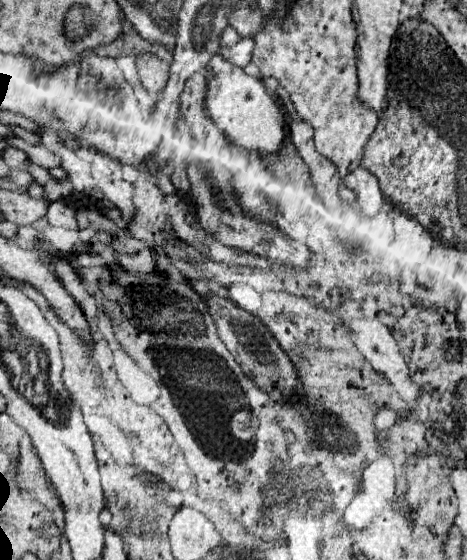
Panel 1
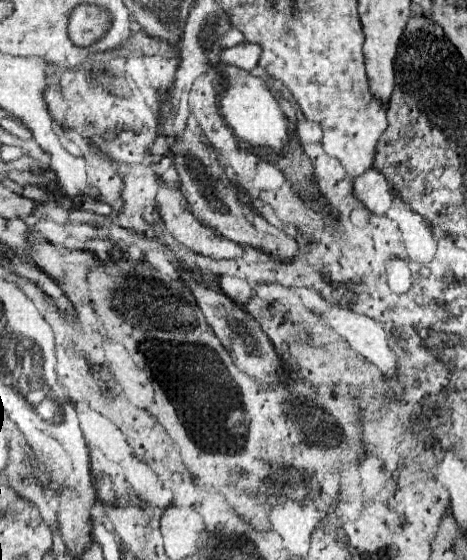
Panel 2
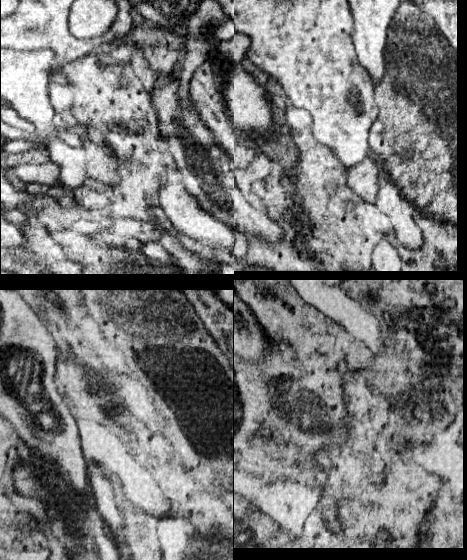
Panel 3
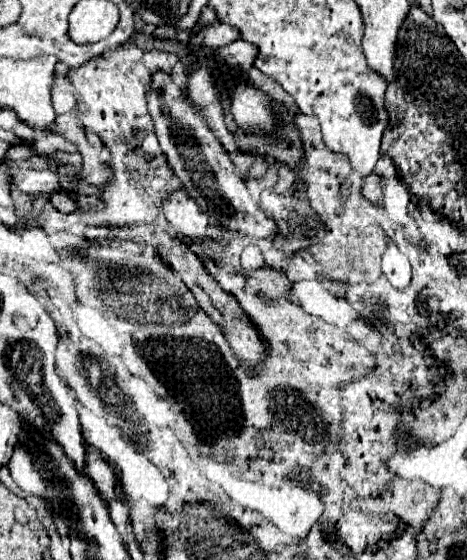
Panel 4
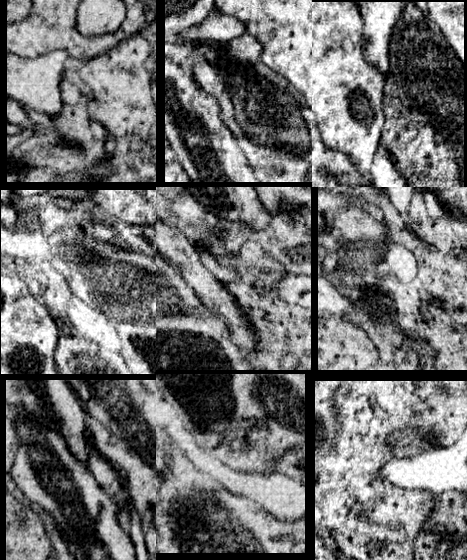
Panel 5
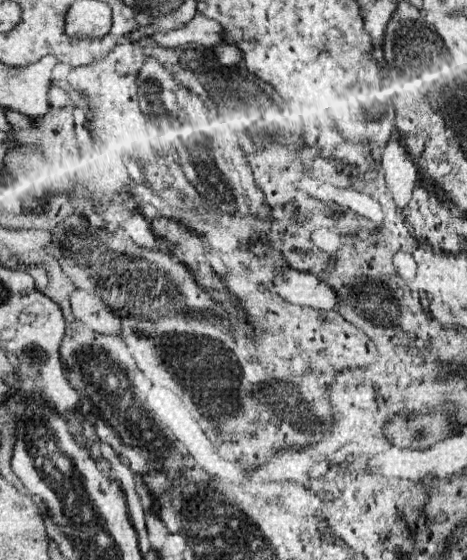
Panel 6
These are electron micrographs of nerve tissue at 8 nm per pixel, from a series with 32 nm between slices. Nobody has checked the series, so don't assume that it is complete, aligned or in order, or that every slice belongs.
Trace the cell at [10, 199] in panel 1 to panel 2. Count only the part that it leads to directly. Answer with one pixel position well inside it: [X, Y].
[9, 205]

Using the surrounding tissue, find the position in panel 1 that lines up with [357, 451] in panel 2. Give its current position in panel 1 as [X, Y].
[364, 454]

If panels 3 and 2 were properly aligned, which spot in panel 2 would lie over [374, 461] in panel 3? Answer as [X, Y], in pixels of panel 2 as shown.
[379, 473]

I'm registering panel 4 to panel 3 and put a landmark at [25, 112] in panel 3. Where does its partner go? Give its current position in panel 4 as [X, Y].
[24, 119]

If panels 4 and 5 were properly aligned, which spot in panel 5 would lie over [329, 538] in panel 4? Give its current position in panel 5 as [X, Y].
[332, 545]

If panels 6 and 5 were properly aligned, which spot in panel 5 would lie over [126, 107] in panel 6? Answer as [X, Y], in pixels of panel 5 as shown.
[139, 99]

